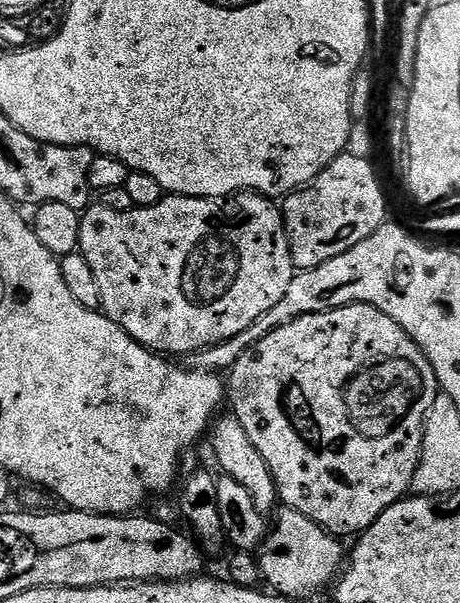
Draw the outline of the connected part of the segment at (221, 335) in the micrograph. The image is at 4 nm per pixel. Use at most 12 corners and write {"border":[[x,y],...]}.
{"border":[[168,194],[82,212],[129,337],[190,357],[297,273],[280,204]]}

